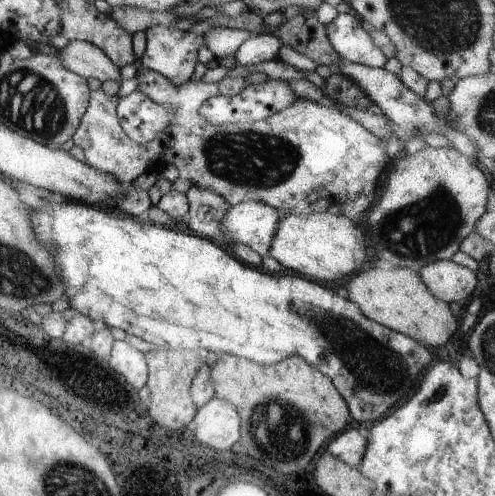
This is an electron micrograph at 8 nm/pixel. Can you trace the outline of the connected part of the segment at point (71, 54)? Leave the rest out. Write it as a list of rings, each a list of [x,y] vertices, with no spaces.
[[[71,40],[66,48],[60,50],[63,65],[85,79],[122,82],[120,67],[97,46],[84,41]]]

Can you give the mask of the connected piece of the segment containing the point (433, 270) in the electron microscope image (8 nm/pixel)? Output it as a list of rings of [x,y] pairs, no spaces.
[[[439,260],[422,267],[418,274],[441,301],[464,303],[476,288],[476,273],[452,260]]]

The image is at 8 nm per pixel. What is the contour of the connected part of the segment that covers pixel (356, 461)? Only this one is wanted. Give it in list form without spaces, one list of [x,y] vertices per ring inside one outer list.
[[[356,428],[346,429],[334,437],[326,447],[328,452],[331,452],[342,462],[356,468],[359,468],[366,449],[367,438],[362,436]]]

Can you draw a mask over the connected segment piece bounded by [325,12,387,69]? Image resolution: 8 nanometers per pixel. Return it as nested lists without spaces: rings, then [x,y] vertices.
[[[353,12],[340,13],[325,25],[325,29],[330,44],[341,57],[362,66],[383,68],[387,56],[376,46]]]

